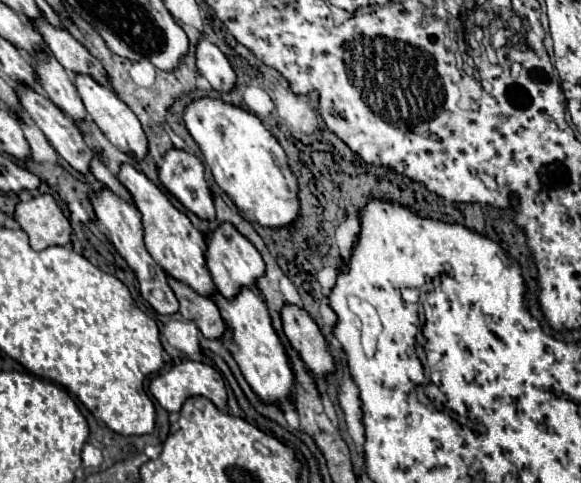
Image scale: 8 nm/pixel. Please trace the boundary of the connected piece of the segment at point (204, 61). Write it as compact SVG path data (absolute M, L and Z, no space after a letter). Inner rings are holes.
M206 37L200 39L198 49L196 49L196 65L202 77L208 79L214 91L220 93L230 93L236 85L236 73L224 53L210 43Z

